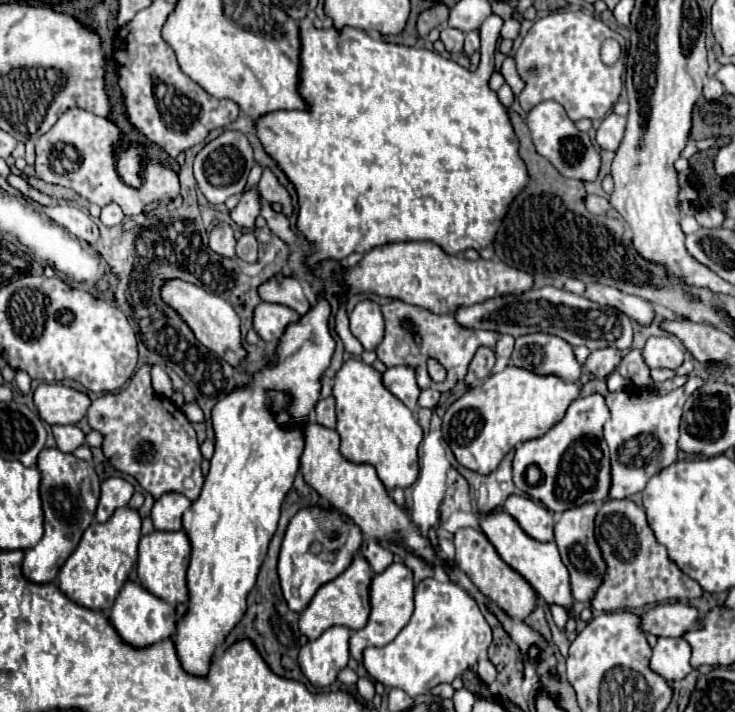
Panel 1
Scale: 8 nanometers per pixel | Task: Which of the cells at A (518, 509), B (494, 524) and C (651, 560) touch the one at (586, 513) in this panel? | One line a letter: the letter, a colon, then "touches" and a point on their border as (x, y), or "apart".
A: touches (553, 529)
B: touches (565, 567)
C: touches (601, 553)

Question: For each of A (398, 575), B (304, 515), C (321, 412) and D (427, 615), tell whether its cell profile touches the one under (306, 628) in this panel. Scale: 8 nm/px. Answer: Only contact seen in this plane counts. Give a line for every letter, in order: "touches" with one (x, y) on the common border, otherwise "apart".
A: touches (369, 605)
B: touches (328, 581)
C: apart
D: apart

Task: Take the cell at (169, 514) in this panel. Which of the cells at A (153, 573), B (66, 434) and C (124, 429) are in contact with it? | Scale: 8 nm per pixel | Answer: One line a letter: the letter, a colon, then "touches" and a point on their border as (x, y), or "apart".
A: touches (168, 530)
B: apart
C: touches (175, 492)

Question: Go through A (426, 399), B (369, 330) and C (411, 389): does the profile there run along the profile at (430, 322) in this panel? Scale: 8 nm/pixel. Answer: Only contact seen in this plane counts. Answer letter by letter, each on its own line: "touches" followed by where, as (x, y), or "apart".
A: touches (433, 389)
B: touches (384, 328)
C: touches (412, 370)

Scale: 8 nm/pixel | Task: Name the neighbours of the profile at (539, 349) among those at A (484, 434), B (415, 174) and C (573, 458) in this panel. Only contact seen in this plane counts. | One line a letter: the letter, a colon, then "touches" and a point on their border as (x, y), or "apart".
A: touches (542, 375)
B: apart
C: apart

